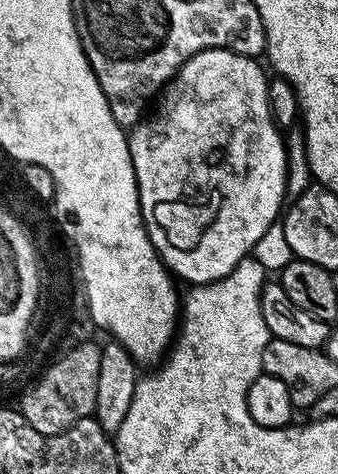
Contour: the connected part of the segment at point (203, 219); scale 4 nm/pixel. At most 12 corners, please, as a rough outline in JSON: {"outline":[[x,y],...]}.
{"outline":[[195,49],[129,131],[166,269],[215,282],[279,221],[268,74]]}

